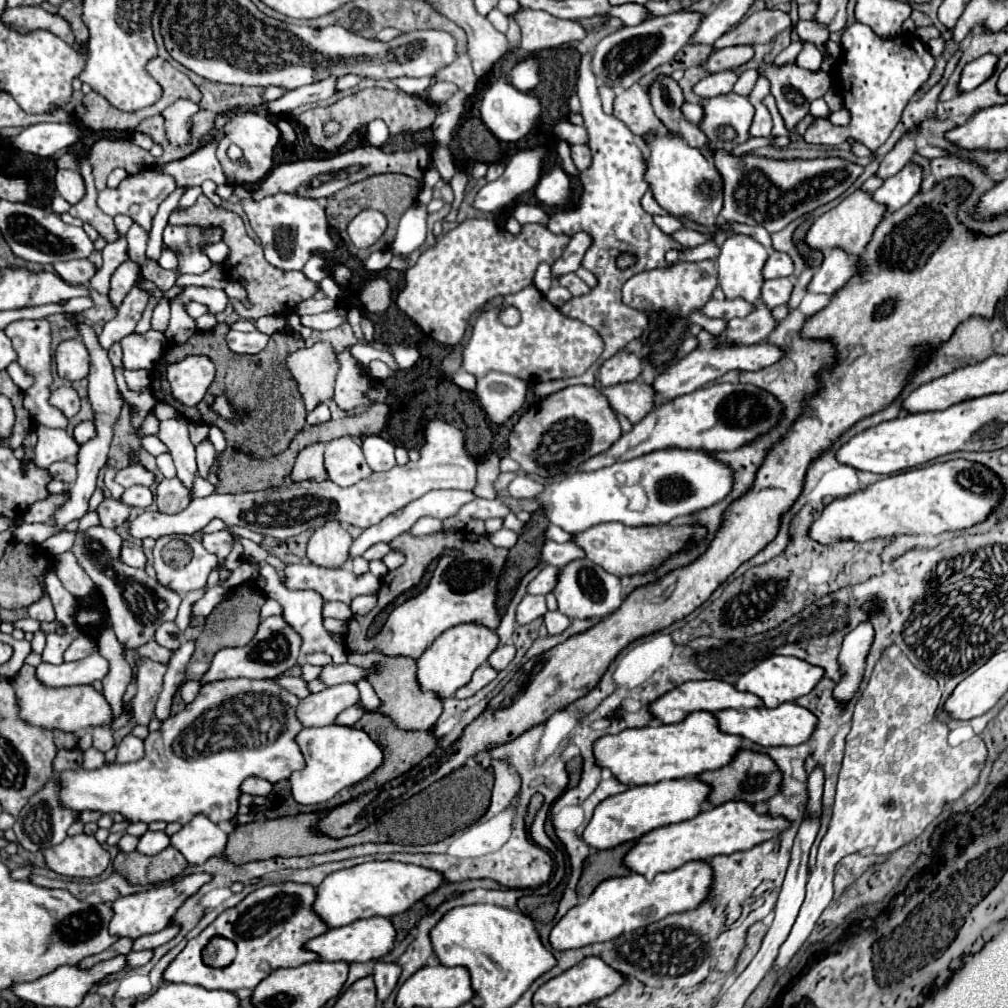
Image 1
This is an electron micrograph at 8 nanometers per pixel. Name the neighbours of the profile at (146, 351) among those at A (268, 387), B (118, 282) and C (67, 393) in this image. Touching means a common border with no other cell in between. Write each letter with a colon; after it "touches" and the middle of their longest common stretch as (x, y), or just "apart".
A: touches (160, 357)
B: apart
C: apart

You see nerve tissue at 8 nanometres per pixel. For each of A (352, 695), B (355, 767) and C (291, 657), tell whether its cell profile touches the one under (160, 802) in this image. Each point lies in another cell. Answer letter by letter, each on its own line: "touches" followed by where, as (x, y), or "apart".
A: touches (295, 716)
B: touches (300, 752)
C: touches (237, 678)

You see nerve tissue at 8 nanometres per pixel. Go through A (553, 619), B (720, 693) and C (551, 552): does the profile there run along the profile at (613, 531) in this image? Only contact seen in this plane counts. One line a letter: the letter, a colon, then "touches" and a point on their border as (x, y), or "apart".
A: apart
B: apart
C: touches (578, 548)

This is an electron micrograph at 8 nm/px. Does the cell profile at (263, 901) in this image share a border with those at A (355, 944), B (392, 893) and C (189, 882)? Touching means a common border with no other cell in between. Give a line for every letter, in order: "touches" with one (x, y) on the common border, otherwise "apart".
A: touches (313, 938)
B: touches (316, 913)
C: apart

